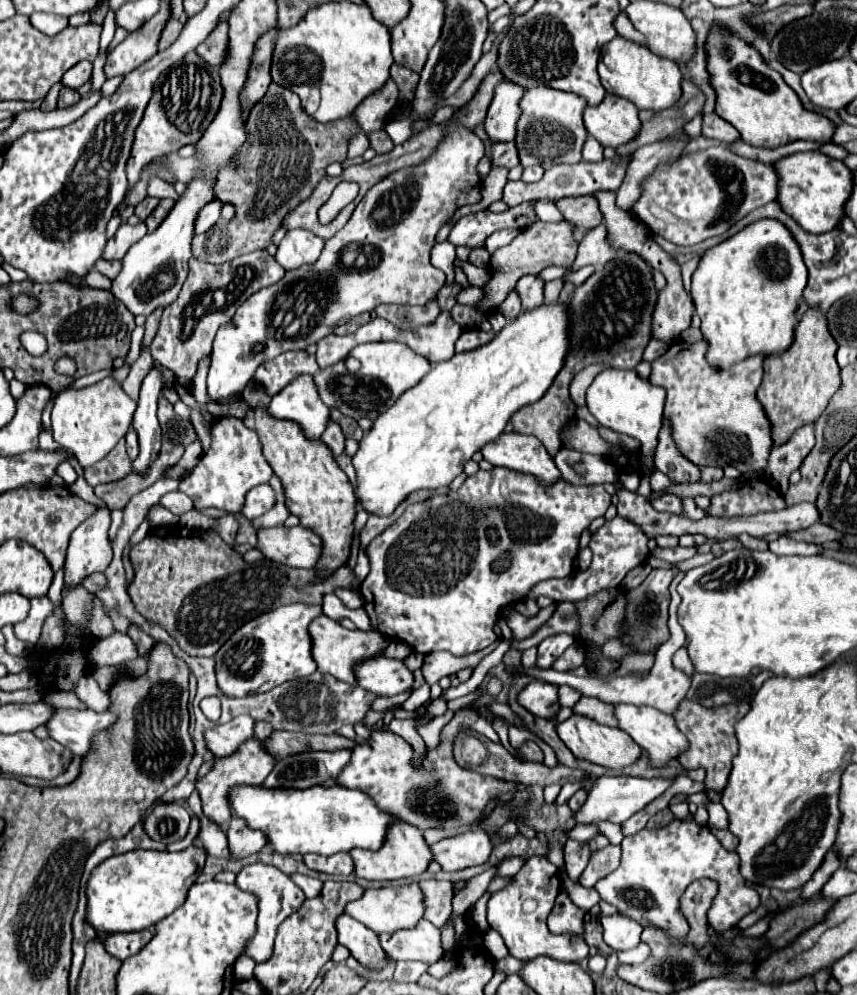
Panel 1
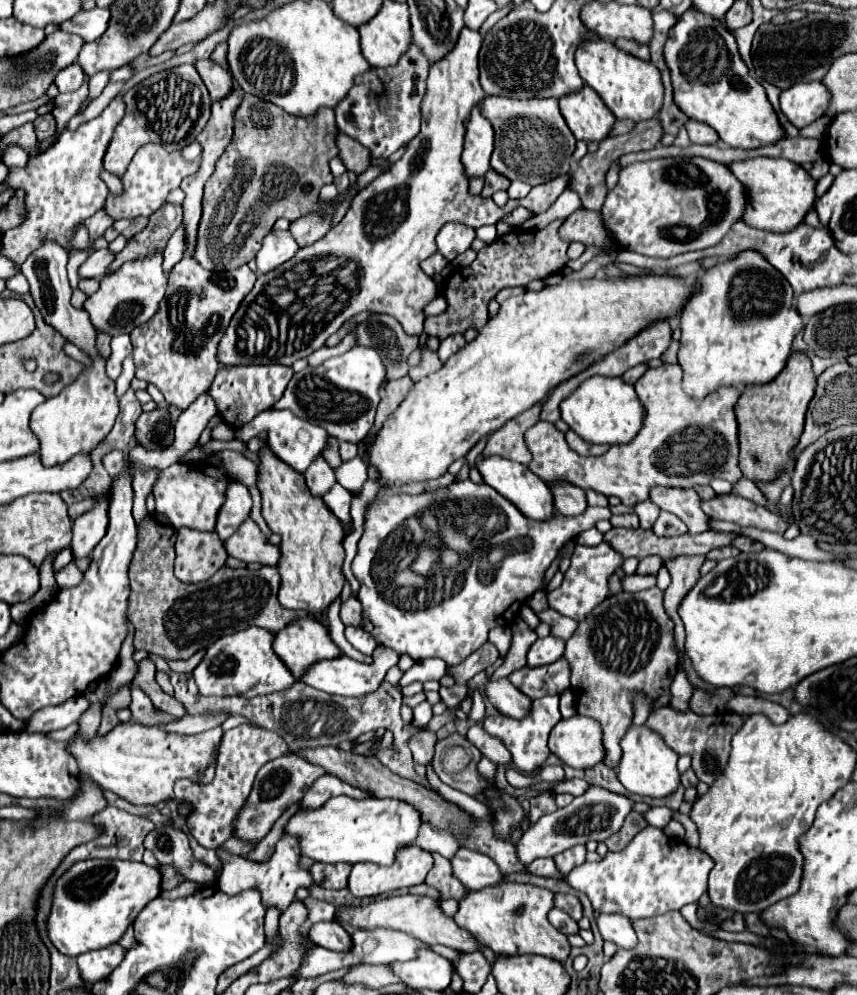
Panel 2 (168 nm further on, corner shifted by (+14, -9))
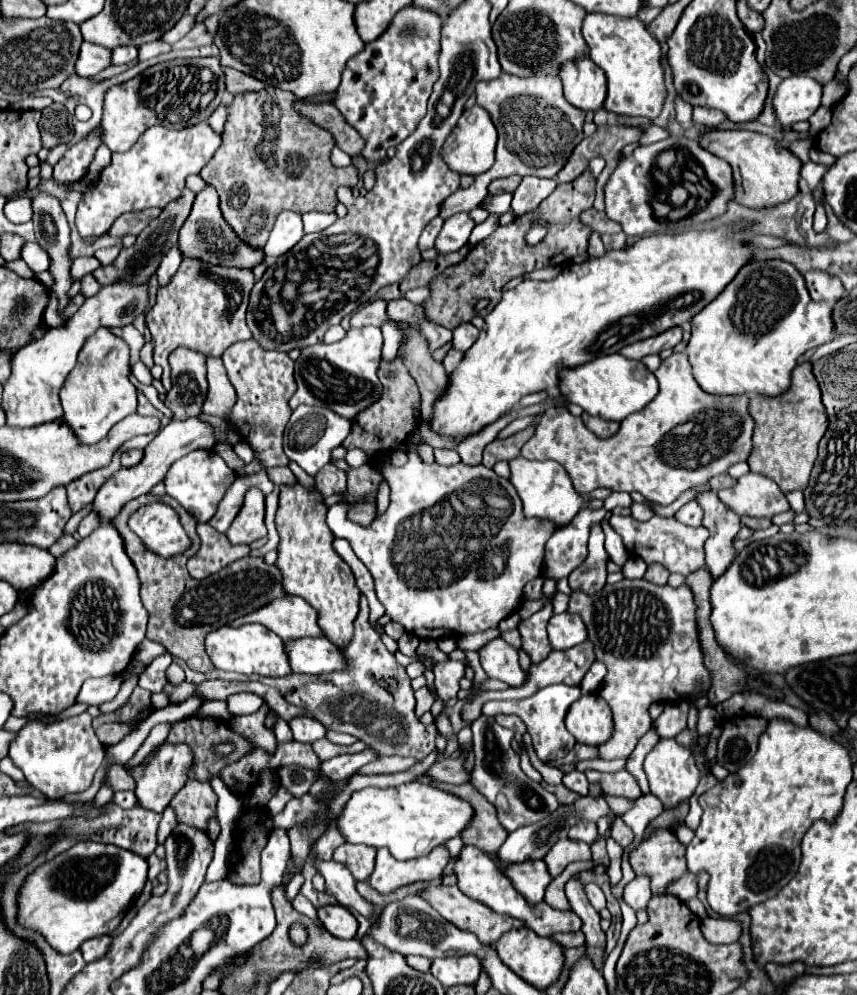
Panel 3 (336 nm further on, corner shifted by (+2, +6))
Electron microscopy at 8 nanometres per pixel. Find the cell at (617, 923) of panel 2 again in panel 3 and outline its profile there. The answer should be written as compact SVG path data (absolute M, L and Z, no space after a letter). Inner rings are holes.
M640 876L640 878L634 878L630 884L624 886L624 902L632 908L632 910L644 910L648 900L650 900L652 892L648 892L648 878Z

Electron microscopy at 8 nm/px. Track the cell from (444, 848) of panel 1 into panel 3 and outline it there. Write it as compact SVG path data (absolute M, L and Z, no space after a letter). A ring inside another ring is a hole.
M492 856L492 860L510 878L512 886L524 896L524 900L528 900L528 906L536 906L542 902L544 890L552 880L552 876L546 870L544 860L528 860L528 862L520 862L520 864L514 862L504 868L500 866L498 856Z

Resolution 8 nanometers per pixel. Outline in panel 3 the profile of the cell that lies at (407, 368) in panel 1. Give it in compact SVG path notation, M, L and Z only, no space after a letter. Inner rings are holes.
M350 328L348 334L334 344L316 344L302 348L300 358L296 360L296 392L288 400L288 406L296 410L300 404L310 406L326 406L332 412L352 420L362 410L372 406L382 396L382 384L376 376L380 366L380 350L382 350L382 332L380 328Z

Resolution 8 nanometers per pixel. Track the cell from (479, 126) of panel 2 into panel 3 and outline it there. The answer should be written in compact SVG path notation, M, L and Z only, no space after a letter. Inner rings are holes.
M478 104L468 108L462 118L458 120L458 126L454 128L452 136L446 140L444 148L442 148L442 156L448 164L448 168L452 168L458 174L472 174L478 176L486 170L492 168L494 164L494 150L496 150L496 138L498 132L492 124L492 118L488 112L484 112L484 108L480 108Z

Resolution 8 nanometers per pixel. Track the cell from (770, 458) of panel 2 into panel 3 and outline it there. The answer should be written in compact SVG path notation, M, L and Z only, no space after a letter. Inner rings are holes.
M804 362L792 370L792 384L786 392L778 396L750 396L750 414L754 418L754 450L748 458L750 470L772 478L782 492L802 490L804 484L808 484L818 442L828 428L812 364Z

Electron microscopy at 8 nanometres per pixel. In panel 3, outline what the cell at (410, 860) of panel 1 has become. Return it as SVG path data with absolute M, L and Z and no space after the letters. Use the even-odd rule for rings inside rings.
M436 846L428 856L420 856L412 860L396 860L388 852L388 848L378 848L376 866L368 884L378 892L388 894L404 884L440 878L448 860L450 860L450 852L446 846Z

